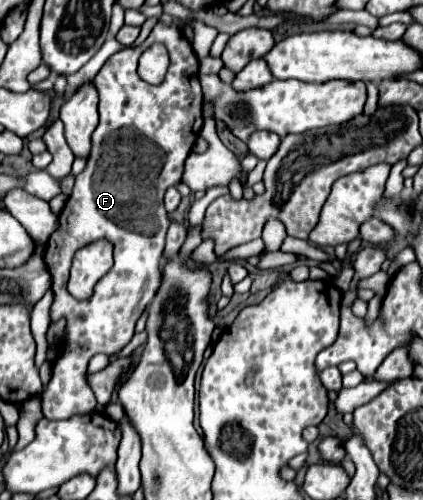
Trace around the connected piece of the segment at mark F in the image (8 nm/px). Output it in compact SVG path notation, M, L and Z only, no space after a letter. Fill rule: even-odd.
M156 23L156 27L150 31L146 41L138 47L126 47L118 53L114 53L104 67L98 71L94 79L94 87L98 91L98 113L100 123L92 135L92 155L88 159L86 169L76 177L74 191L68 197L62 213L58 215L58 229L50 235L44 251L44 263L48 267L48 273L52 277L52 293L54 303L50 307L50 323L56 323L60 317L66 317L66 329L64 337L58 347L58 355L52 363L52 377L42 393L42 415L44 419L70 419L74 415L88 415L96 407L96 399L76 399L78 397L92 397L92 389L86 381L86 369L88 361L98 355L116 355L120 353L134 335L134 325L138 317L142 315L144 307L152 301L156 295L162 271L160 271L160 259L164 251L164 239L170 225L170 219L166 215L162 195L168 187L178 185L184 161L190 155L196 137L202 129L202 89L198 81L198 59L188 43L188 39L182 35L182 31L176 25L164 25ZM162 43L170 53L170 69L164 77L164 83L150 85L140 79L136 73L138 57L142 51L152 45ZM96 239L110 239L114 243L114 267L106 277L102 277L90 299L78 303L66 289L69 280L70 268L74 251L96 241Z

